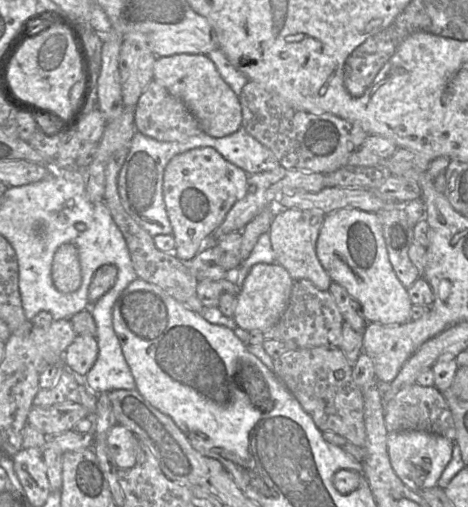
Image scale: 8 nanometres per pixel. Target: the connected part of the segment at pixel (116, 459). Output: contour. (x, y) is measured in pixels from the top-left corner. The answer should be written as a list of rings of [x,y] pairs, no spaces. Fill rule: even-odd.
[[[114,425],[107,433],[110,463],[120,469],[133,468],[137,461],[138,443],[138,439],[128,428]]]

